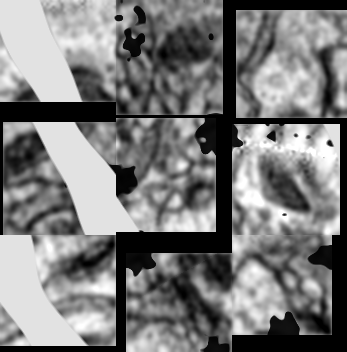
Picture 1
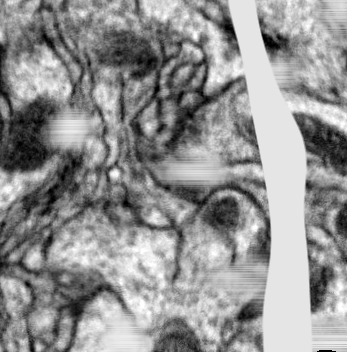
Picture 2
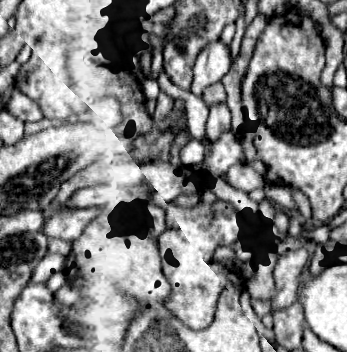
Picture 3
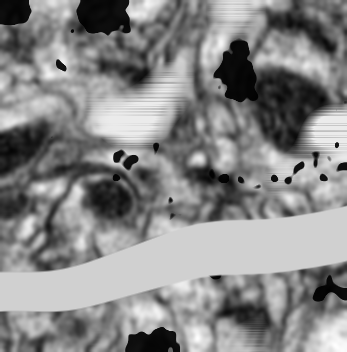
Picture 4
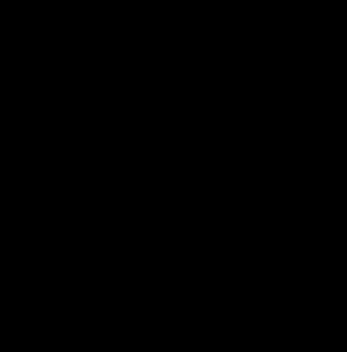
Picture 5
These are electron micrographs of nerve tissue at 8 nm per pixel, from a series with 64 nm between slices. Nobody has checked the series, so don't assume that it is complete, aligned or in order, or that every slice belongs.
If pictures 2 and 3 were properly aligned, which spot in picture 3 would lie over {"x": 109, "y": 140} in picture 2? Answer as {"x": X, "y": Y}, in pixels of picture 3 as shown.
{"x": 203, "y": 114}

